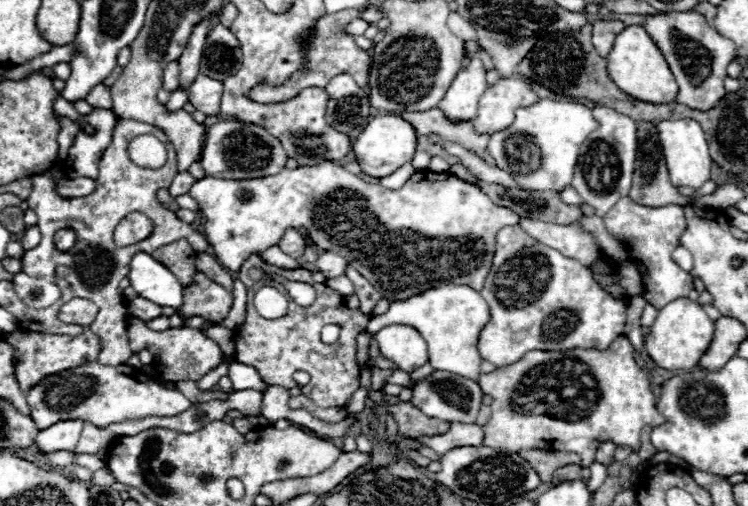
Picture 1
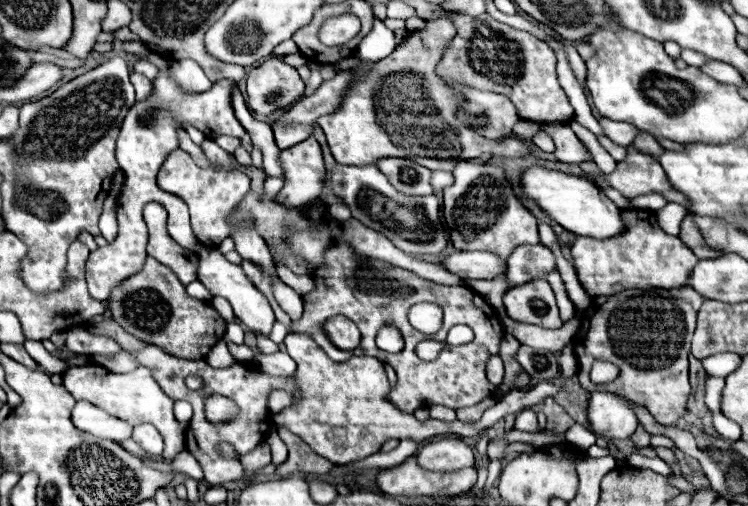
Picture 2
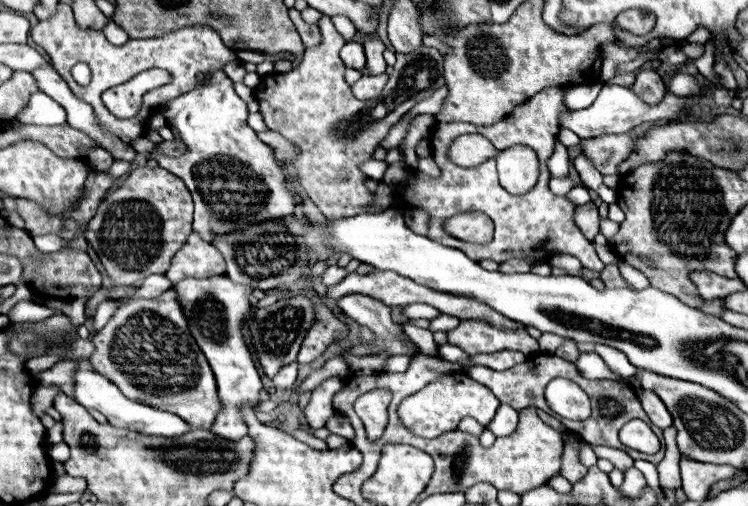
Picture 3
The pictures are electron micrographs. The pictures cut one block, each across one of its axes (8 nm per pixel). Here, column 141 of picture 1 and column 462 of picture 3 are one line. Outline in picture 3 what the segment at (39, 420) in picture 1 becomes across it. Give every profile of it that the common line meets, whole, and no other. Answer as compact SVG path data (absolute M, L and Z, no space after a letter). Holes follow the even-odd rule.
M452 372L436 378L424 390L416 392L412 398L406 398L398 406L398 416L404 422L404 426L408 426L414 434L424 438L436 438L444 432L456 430L458 422L466 416L472 416L482 426L486 426L494 418L498 406L500 406L500 400L492 394L490 388L486 388L484 384L478 384L466 372Z

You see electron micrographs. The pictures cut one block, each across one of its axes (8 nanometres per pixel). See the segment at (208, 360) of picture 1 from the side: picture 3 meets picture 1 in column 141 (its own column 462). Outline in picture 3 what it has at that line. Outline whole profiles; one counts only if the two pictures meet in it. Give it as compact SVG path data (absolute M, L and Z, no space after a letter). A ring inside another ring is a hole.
M460 320L460 324L448 332L448 342L464 348L466 354L492 354L500 350L518 350L524 354L538 352L538 340L534 340L524 328L504 330L484 320Z

